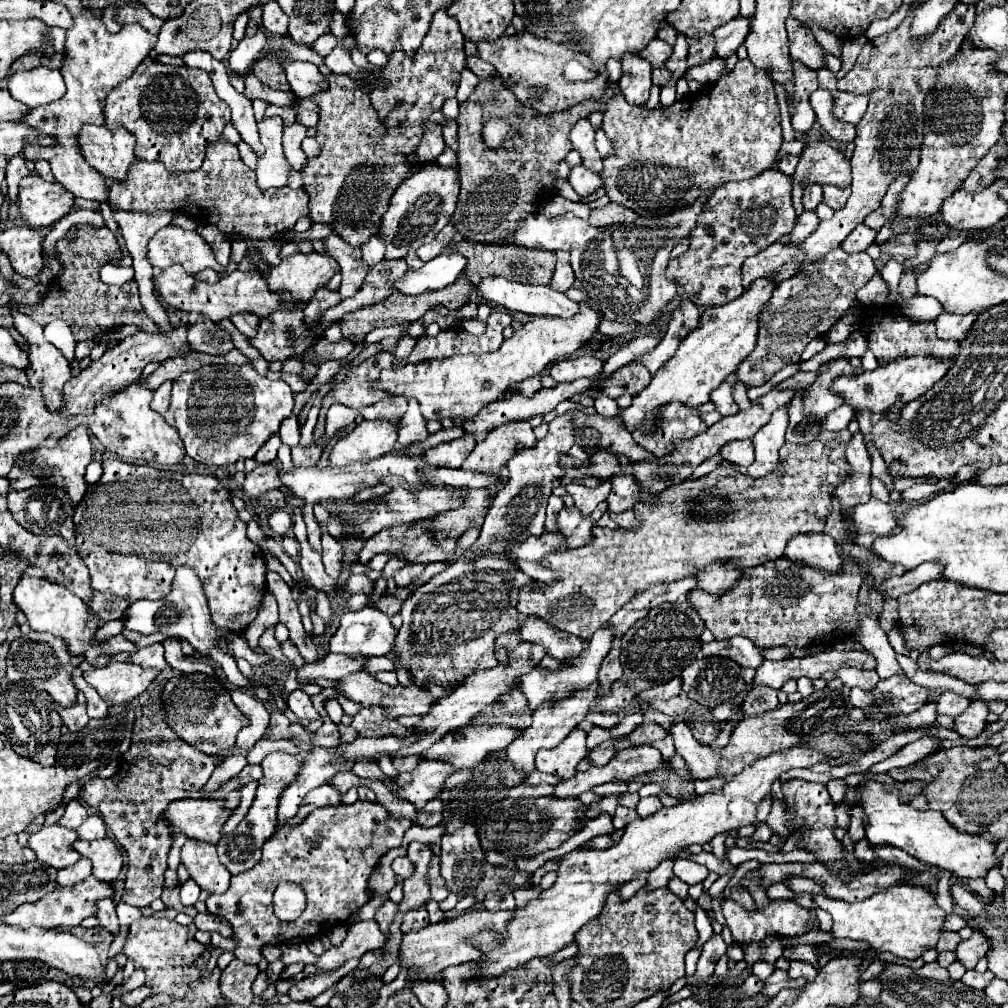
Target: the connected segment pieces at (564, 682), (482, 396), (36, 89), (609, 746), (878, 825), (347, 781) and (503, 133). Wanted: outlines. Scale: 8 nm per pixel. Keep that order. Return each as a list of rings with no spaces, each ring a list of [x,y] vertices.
[[[600,627],[600,631],[596,631],[596,633],[590,637],[588,647],[580,653],[580,657],[576,659],[574,665],[564,667],[564,669],[556,669],[556,671],[548,671],[546,675],[542,675],[540,667],[536,667],[534,671],[530,671],[528,675],[524,675],[524,677],[520,679],[520,683],[516,685],[516,689],[520,689],[520,691],[526,695],[528,705],[530,705],[532,711],[534,711],[540,703],[544,703],[544,701],[554,703],[554,701],[560,701],[560,699],[568,697],[570,693],[574,693],[574,691],[578,691],[578,689],[586,689],[586,687],[590,687],[592,683],[596,683],[596,675],[598,675],[600,663],[602,663],[602,659],[608,655],[608,651],[612,649],[612,643],[614,643],[612,631],[610,631],[608,627]]]
[[[580,305],[580,315],[572,319],[560,317],[536,317],[526,323],[522,329],[514,331],[510,339],[504,339],[498,351],[486,355],[454,355],[444,359],[428,359],[416,365],[408,363],[398,369],[384,369],[374,383],[376,389],[382,389],[390,395],[412,397],[418,401],[424,419],[468,419],[484,407],[484,403],[492,403],[492,399],[500,399],[508,387],[514,383],[540,375],[542,369],[558,359],[572,355],[580,349],[594,333],[598,331],[598,313],[588,305]]]
[[[36,67],[32,71],[10,75],[8,91],[28,107],[42,107],[58,101],[66,93],[66,87],[60,71]]]
[[[615,739],[605,741],[588,753],[586,757],[591,761],[592,765],[606,765],[615,755],[614,743]]]
[[[868,781],[864,789],[864,813],[868,815],[866,837],[872,845],[892,845],[908,855],[916,857],[922,863],[928,863],[938,869],[950,871],[954,877],[986,877],[992,867],[998,867],[996,859],[996,839],[988,833],[984,835],[968,835],[952,827],[940,813],[936,811],[916,811],[910,805],[902,805],[898,795],[886,793],[882,783]]]
[[[338,771],[332,781],[328,781],[332,787],[336,787],[342,795],[350,789],[350,787],[358,787],[360,783],[364,783],[360,777],[356,777],[352,771]]]
[[[490,117],[490,119],[484,123],[482,135],[484,135],[486,145],[492,147],[492,149],[496,149],[496,147],[500,147],[500,145],[504,143],[504,139],[512,137],[512,129],[508,127],[508,123],[504,123],[504,119],[492,119],[492,117]]]

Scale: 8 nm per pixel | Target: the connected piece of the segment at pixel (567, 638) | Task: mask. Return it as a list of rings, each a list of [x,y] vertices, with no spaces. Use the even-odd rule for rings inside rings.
[[[528,617],[524,625],[520,627],[520,637],[524,641],[532,641],[532,643],[546,647],[546,653],[558,659],[560,663],[572,657],[570,651],[582,651],[584,647],[580,637],[560,631],[540,617]]]

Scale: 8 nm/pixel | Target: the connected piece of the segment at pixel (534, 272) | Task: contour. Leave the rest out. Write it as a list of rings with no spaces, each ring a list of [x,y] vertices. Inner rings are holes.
[[[469,241],[452,242],[451,251],[458,251],[466,257],[466,267],[464,273],[472,281],[472,285],[480,283],[484,277],[506,277],[510,281],[520,281],[520,283],[538,283],[538,285],[548,285],[554,273],[554,263],[556,255],[552,251],[540,251],[540,249],[528,249],[528,247],[518,247],[518,245],[482,245],[473,244]]]

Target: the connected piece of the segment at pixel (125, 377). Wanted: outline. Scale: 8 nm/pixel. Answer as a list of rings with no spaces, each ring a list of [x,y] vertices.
[[[180,325],[180,327],[174,327],[174,331],[170,331],[168,335],[164,333],[134,333],[126,339],[122,339],[118,345],[110,347],[100,359],[94,359],[86,369],[82,369],[82,373],[78,377],[72,377],[68,381],[68,385],[64,387],[64,399],[66,399],[66,407],[62,411],[58,411],[60,415],[78,415],[78,413],[88,413],[92,411],[94,403],[124,389],[126,385],[134,383],[136,379],[140,379],[140,373],[142,369],[152,363],[152,361],[166,361],[170,357],[176,357],[176,355],[184,355],[184,353],[190,353],[190,347],[188,347],[188,341],[186,341],[186,331],[188,331],[188,325]]]

